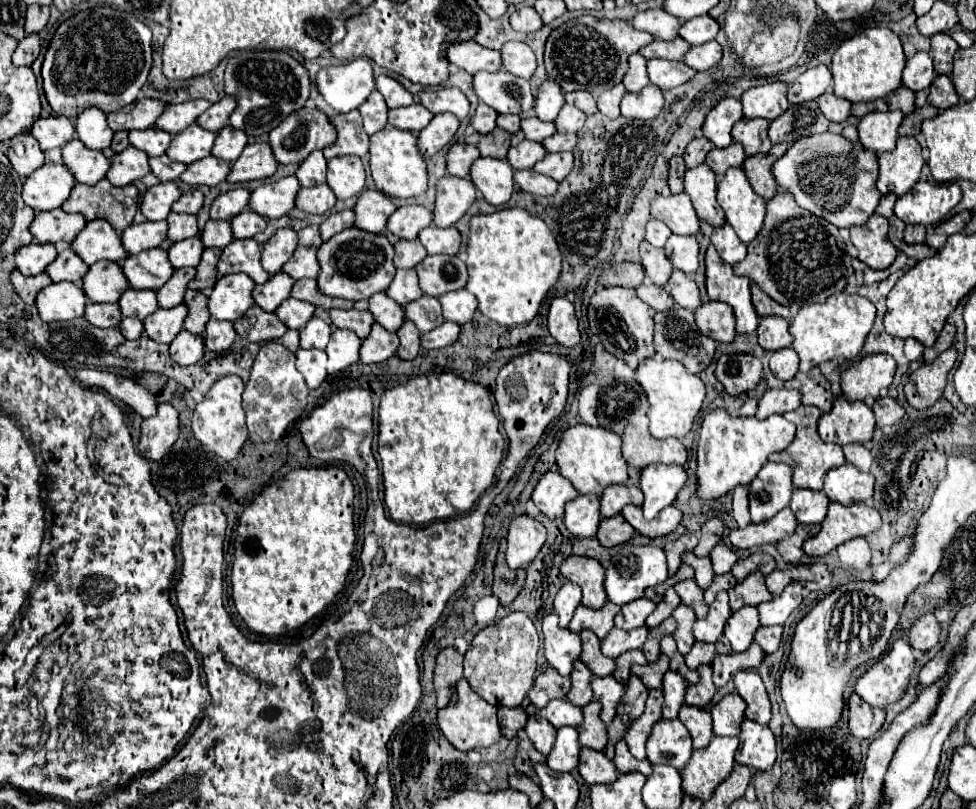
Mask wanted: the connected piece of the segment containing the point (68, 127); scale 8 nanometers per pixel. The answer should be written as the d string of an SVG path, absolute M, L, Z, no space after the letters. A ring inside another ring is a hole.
M64 116L38 118L32 126L32 136L40 142L42 150L62 148L64 144L68 144L68 140L74 140L76 126L70 118Z

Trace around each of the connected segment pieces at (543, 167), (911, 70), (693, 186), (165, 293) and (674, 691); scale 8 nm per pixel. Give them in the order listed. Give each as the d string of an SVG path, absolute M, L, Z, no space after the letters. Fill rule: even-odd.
M558 152L558 154L546 154L546 158L540 160L534 166L534 170L560 182L568 176L568 172L572 172L572 164L574 164L572 152Z
M916 52L916 56L912 56L906 62L906 68L902 72L902 84L912 92L920 92L928 88L932 80L934 80L932 58L926 52Z
M700 164L698 168L686 170L684 186L686 186L686 192L692 200L698 216L714 228L724 226L724 222L726 222L724 212L722 212L720 204L716 202L718 184L716 184L714 172L706 164Z
M180 268L174 272L172 280L168 280L168 284L164 284L156 296L158 296L158 306L160 308L172 308L172 306L180 306L184 300L184 292L188 288L188 282L196 276L196 268Z
M666 672L664 674L664 710L662 716L666 720L678 718L678 710L684 706L684 696L686 696L688 682L676 674L676 672Z

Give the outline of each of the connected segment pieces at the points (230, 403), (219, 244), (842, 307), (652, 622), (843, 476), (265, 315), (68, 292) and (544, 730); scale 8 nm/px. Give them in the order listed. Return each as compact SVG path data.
M224 376L194 408L194 416L192 416L194 436L200 440L204 448L222 456L224 460L234 460L240 454L244 442L248 440L248 428L244 428L242 394L244 394L244 382L240 380L240 376Z
M208 220L202 240L206 248L226 248L234 240L232 224L228 220Z
M834 294L822 304L802 306L794 322L790 324L790 334L794 336L792 348L800 356L800 372L828 362L828 360L852 360L860 354L868 332L872 330L876 308L870 300L858 294Z
M668 588L666 590L666 594L664 594L664 600L656 606L656 610L648 616L648 620L646 620L646 626L648 628L654 628L656 624L660 624L662 620L666 620L666 618L670 618L672 616L672 612L680 606L680 596L676 594L676 590L674 588Z
M852 464L832 468L824 478L824 492L832 502L852 506L858 502L868 502L874 496L876 478L872 474L860 472Z
M252 306L244 318L234 322L234 328L248 342L272 342L288 330L284 322L276 320L274 312L264 312L260 306Z
M56 282L40 290L36 298L40 318L44 322L62 322L84 316L86 294L74 282Z
M530 714L524 730L540 754L546 756L552 750L552 744L556 742L556 728L552 728L542 714Z

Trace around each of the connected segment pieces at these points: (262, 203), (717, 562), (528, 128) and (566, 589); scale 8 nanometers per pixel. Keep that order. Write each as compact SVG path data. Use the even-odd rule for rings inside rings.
M286 176L278 182L256 188L250 196L250 208L264 218L282 218L296 208L296 192L300 182L296 176Z
M718 544L710 552L710 560L714 566L714 574L728 574L732 570L732 566L738 562L738 554L734 550L730 550L726 544Z
M524 116L522 118L522 130L524 130L526 138L532 142L542 142L544 138L556 134L554 122L542 122L536 116Z
M564 582L554 600L554 612L560 616L560 628L566 628L570 624L580 602L582 602L580 586L574 582Z

